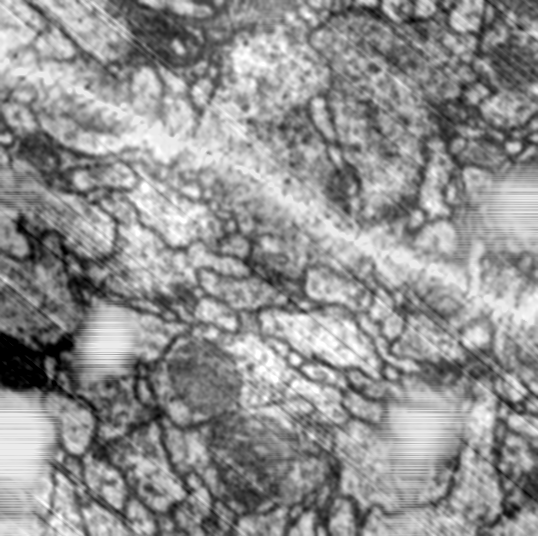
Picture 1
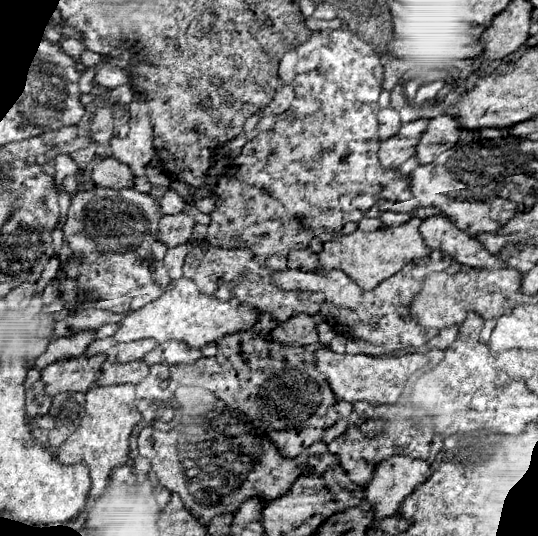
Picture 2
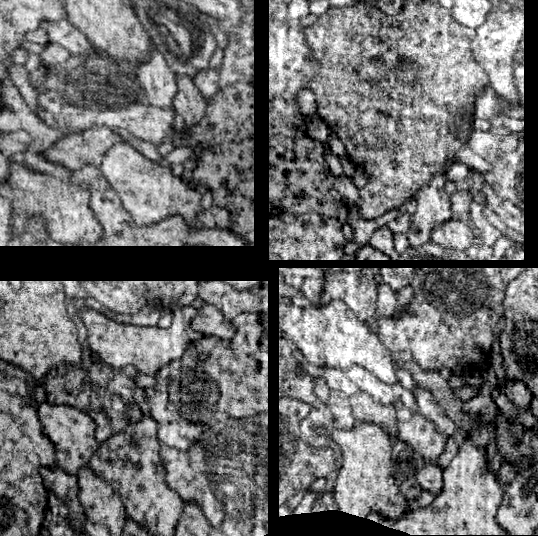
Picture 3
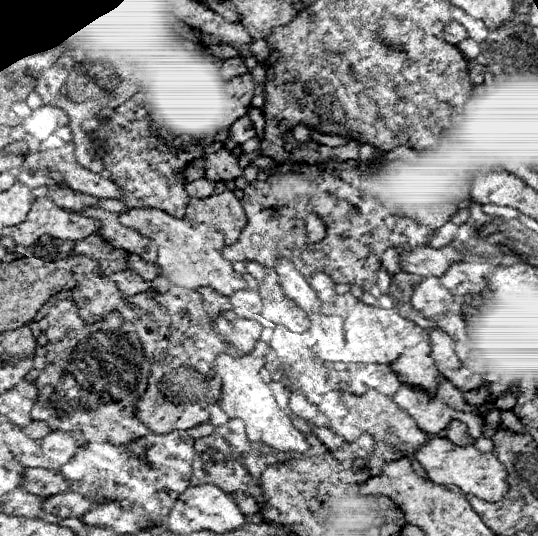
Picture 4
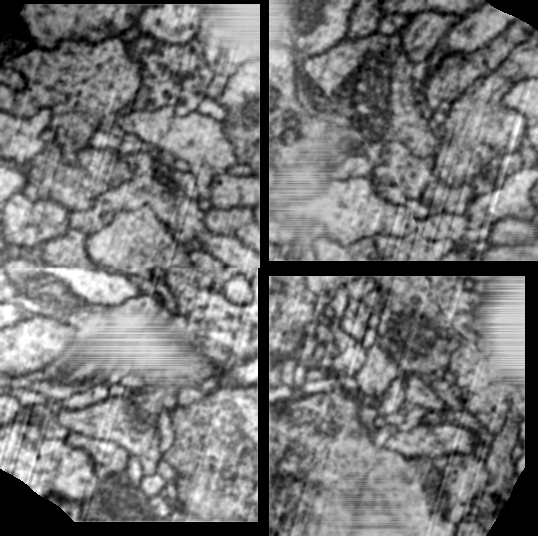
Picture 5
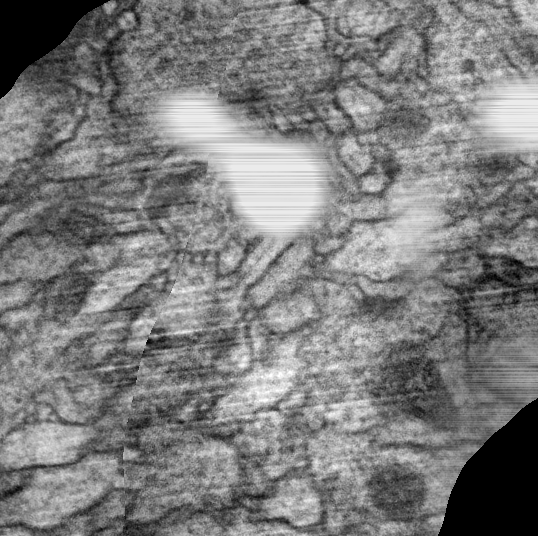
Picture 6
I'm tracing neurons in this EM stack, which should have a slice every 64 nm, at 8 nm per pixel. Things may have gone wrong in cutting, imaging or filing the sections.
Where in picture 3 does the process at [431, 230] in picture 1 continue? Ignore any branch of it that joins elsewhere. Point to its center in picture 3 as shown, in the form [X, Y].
[455, 235]

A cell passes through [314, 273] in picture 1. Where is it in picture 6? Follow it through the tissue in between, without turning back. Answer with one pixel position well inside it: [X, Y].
[344, 209]

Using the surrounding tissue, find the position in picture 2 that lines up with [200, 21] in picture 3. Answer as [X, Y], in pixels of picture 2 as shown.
[409, 71]

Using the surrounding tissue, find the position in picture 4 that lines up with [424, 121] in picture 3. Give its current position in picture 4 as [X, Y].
[326, 55]

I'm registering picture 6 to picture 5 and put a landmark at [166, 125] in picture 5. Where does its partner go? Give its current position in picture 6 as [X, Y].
[243, 405]

